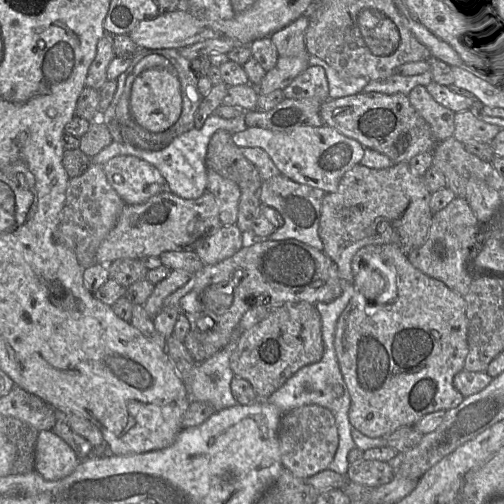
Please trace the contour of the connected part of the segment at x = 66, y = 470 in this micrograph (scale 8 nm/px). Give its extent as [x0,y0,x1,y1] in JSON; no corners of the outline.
[35,430,80,481]

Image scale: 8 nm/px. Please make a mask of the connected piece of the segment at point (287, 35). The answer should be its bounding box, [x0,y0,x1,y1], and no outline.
[270,14,309,57]

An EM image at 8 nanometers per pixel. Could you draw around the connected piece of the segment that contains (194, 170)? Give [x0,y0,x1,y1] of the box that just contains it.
[134,114,246,199]

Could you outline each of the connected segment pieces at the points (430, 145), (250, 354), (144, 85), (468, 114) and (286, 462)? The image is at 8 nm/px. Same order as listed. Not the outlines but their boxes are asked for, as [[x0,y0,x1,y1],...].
[[320,91,437,163],[230,302,323,400],[130,68,182,132],[453,109,502,143],[278,405,339,478]]

